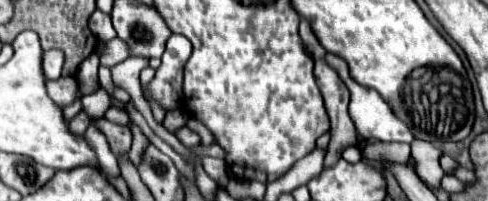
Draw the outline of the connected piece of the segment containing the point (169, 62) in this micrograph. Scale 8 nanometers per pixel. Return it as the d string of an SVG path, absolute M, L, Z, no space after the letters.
M172 35L162 55L162 65L150 83L142 85L142 95L148 103L158 103L164 111L180 107L182 99L182 71L192 55L192 45L182 35Z

